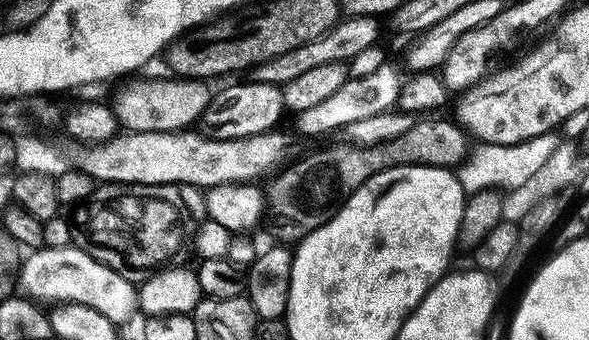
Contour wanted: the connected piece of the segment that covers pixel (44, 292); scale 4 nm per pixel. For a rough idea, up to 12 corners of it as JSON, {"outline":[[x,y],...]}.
{"outline":[[70,243],[34,249],[19,289],[122,323],[135,285]]}

